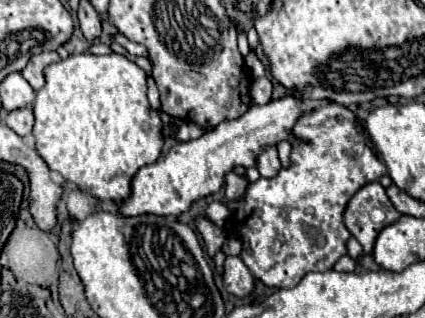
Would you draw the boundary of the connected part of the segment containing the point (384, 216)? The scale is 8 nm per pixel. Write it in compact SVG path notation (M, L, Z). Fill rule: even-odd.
M373 181L365 187L361 187L349 201L347 205L347 211L345 211L345 225L347 229L351 231L351 235L363 245L363 251L369 255L373 251L373 243L375 243L375 237L377 233L385 227L385 225L391 225L395 223L397 219L401 217L401 213L397 213L397 209L393 209L393 203L389 201L385 189L381 187L379 181Z

